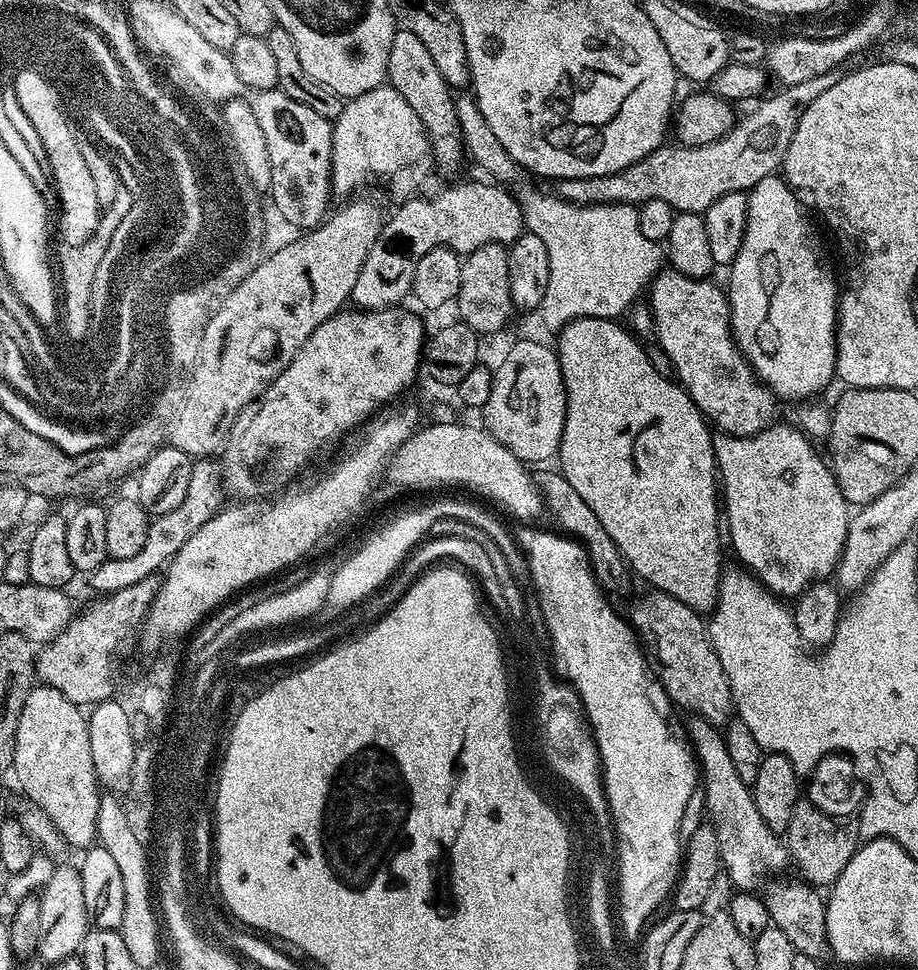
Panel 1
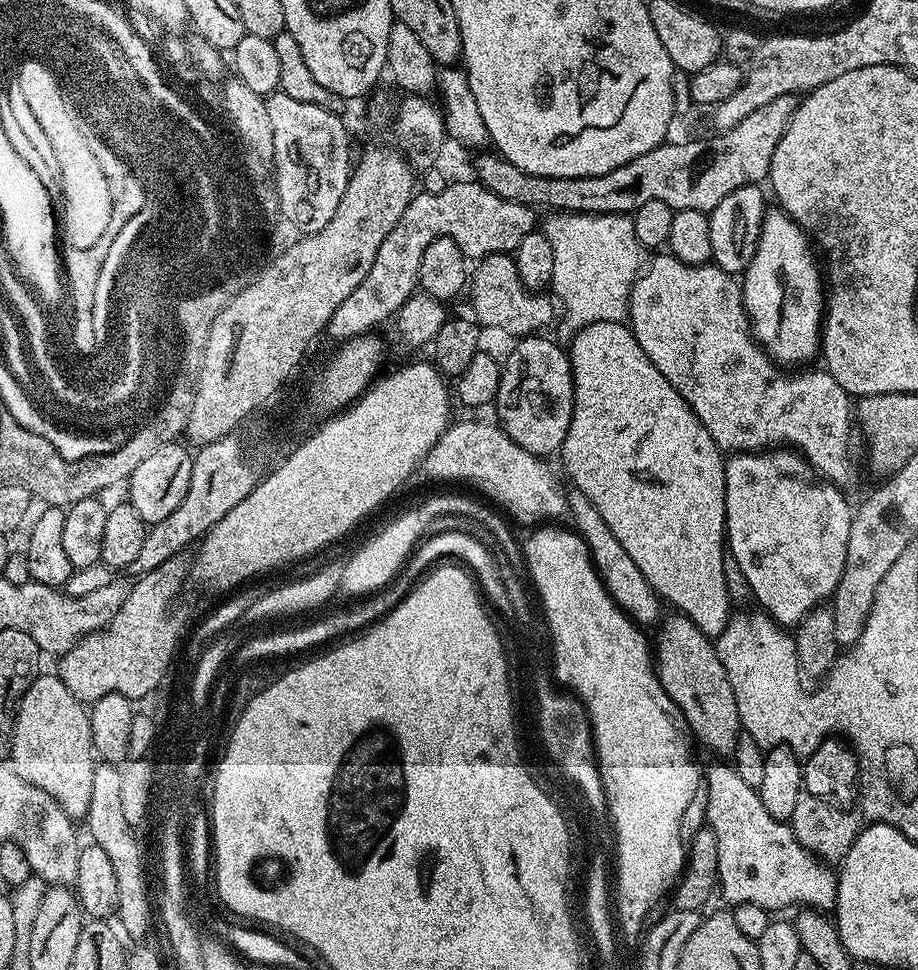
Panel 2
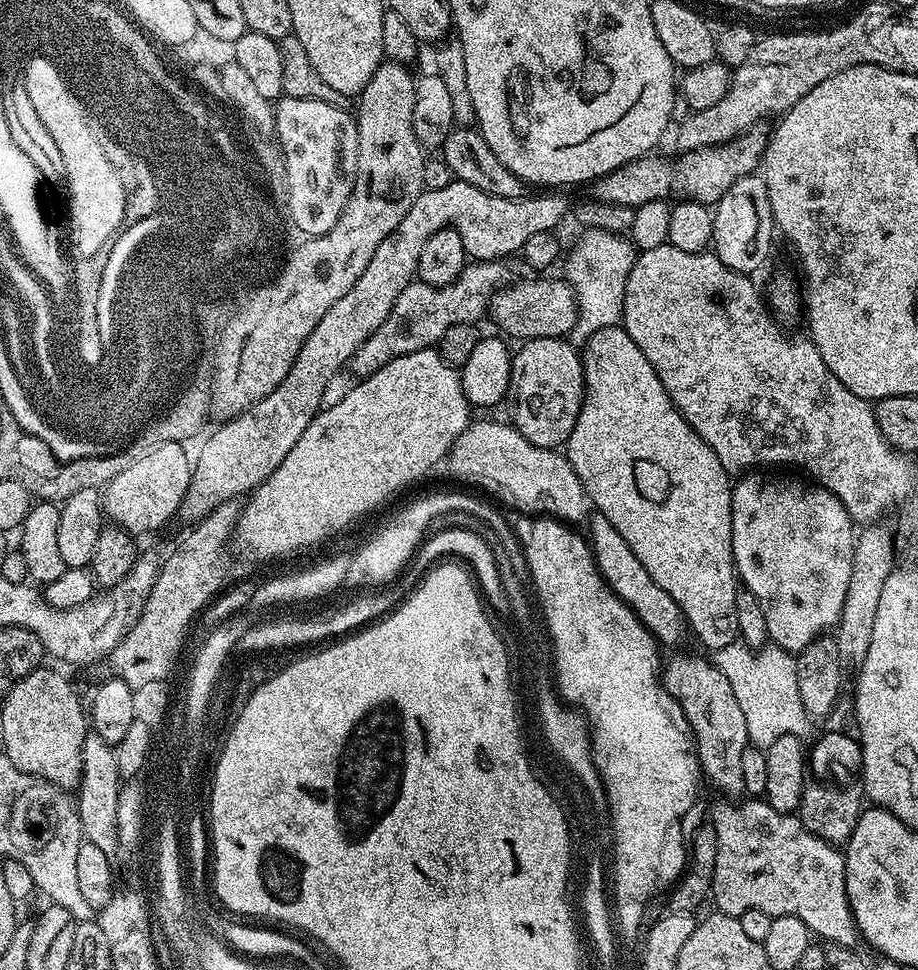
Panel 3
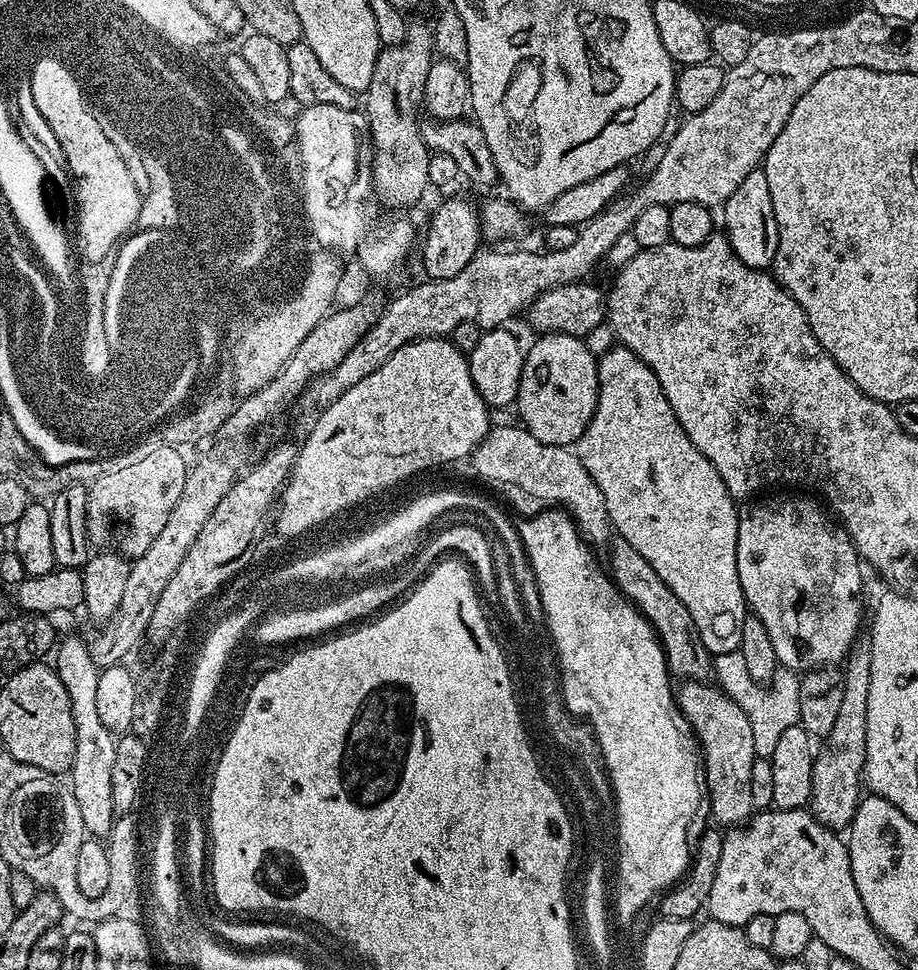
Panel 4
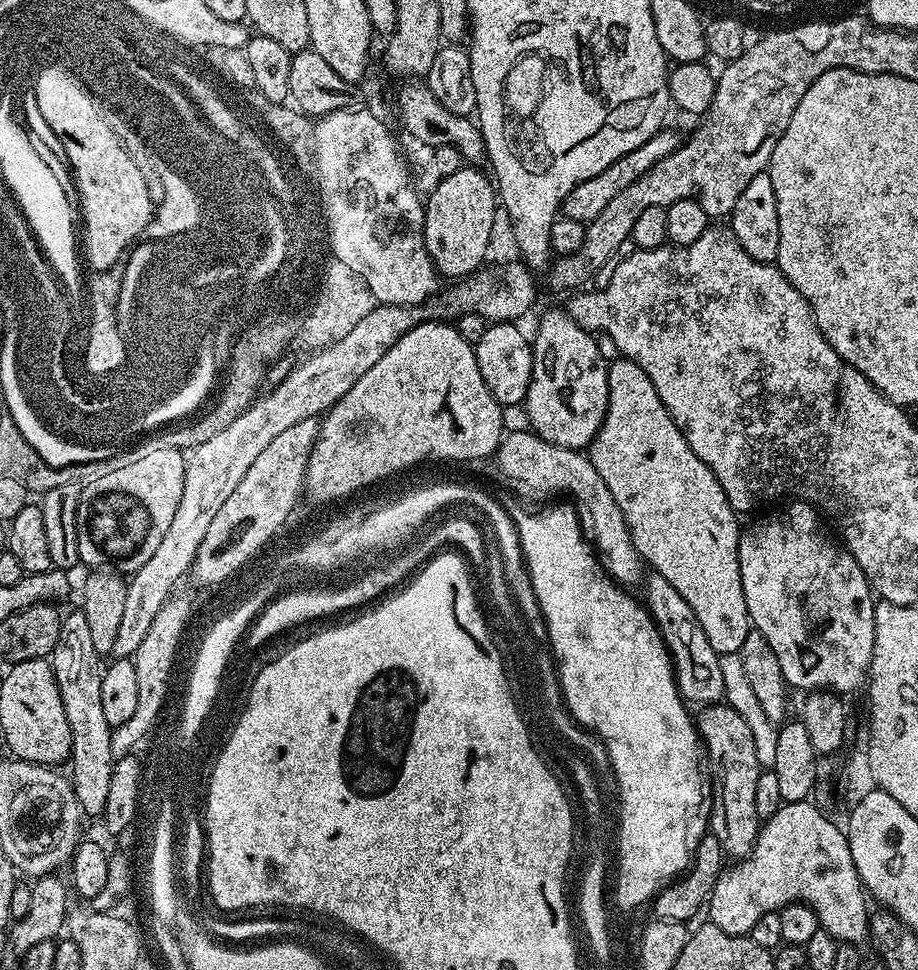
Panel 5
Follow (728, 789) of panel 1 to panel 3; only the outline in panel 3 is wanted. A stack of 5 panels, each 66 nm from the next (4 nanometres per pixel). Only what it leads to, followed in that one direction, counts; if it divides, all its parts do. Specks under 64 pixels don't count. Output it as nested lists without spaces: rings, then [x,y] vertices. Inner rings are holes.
[[[748,798],[735,808],[735,803],[724,802],[713,810],[710,822],[718,834],[718,858],[714,861],[714,878],[710,900],[715,911],[739,918],[746,910],[763,910],[774,916],[793,916],[806,922],[809,933],[828,944],[857,947],[860,932],[850,910],[846,894],[846,866],[844,853],[837,845],[818,838],[800,821],[799,815],[779,812],[760,798]]]

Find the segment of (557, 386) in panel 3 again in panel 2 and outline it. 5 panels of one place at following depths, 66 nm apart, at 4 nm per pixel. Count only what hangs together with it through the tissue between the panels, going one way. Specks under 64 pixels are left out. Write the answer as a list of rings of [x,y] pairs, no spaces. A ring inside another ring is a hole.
[[[533,334],[515,341],[512,353],[502,364],[500,374],[500,385],[498,394],[494,401],[496,408],[495,419],[499,427],[504,429],[511,440],[518,442],[522,450],[541,458],[548,458],[548,455],[559,453],[564,445],[566,430],[570,426],[572,407],[574,406],[574,382],[572,381],[572,363],[568,360],[567,351],[555,339],[547,340],[544,334]]]

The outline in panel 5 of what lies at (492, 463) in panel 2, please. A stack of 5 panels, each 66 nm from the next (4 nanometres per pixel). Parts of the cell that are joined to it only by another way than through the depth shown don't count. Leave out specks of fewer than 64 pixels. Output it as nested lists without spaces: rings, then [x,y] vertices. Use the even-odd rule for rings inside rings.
[[[529,430],[507,433],[496,447],[495,460],[501,478],[520,496],[544,500],[561,492],[564,495],[561,497],[574,505],[584,539],[592,545],[604,571],[621,586],[641,583],[646,565],[634,546],[626,518],[618,510],[618,502],[614,502],[614,494],[610,494],[606,482],[602,482],[602,474],[594,470],[583,451],[551,444]]]

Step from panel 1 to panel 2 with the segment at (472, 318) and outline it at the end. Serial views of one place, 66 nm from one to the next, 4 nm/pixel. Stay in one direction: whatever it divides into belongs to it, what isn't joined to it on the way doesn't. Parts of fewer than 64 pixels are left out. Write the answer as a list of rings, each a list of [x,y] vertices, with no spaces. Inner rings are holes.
[[[499,252],[493,256],[483,257],[475,265],[470,276],[470,292],[472,288],[472,312],[476,324],[485,329],[497,328],[511,338],[523,338],[544,330],[548,323],[555,321],[558,308],[547,295],[534,294],[526,288],[519,278],[516,263],[511,255]]]

